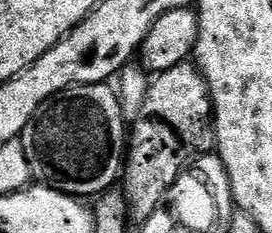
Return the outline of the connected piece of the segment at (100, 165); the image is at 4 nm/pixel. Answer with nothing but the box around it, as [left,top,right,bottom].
[22,82,126,200]

